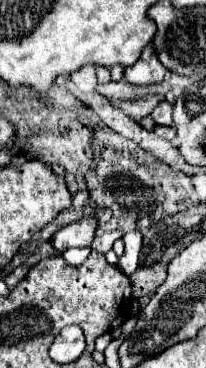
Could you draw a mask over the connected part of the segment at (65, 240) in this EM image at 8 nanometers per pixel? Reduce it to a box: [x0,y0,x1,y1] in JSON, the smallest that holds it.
[51,215,97,251]

